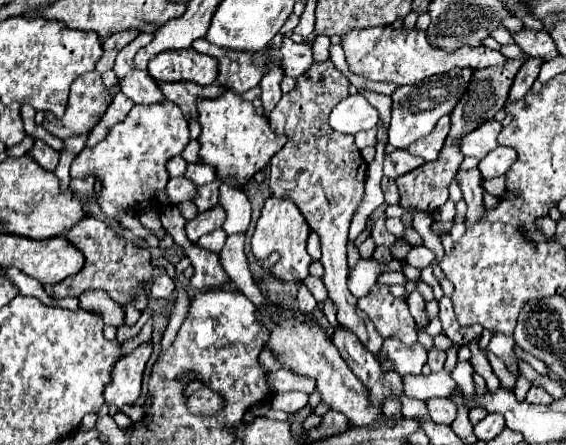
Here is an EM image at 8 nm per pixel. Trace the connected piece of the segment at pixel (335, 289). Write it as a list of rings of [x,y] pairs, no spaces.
[[[323,61],[323,63],[313,63],[301,77],[297,77],[297,85],[293,91],[285,93],[279,101],[279,105],[271,111],[269,115],[269,125],[275,131],[275,135],[285,135],[287,143],[283,145],[283,149],[271,157],[271,175],[269,175],[269,189],[273,195],[277,197],[287,197],[291,199],[299,211],[303,213],[307,225],[311,231],[315,231],[321,239],[321,263],[325,267],[325,275],[323,275],[323,283],[325,289],[329,293],[329,299],[335,303],[337,307],[337,321],[343,329],[351,331],[369,353],[373,353],[375,357],[379,357],[381,347],[383,347],[383,337],[377,335],[373,323],[369,321],[369,317],[357,307],[357,299],[349,293],[347,289],[347,229],[351,223],[351,217],[357,209],[357,205],[363,199],[363,191],[365,191],[365,173],[367,173],[367,163],[363,161],[359,149],[353,143],[353,135],[343,135],[337,133],[329,127],[327,119],[331,109],[341,103],[343,99],[349,97],[349,79],[331,63],[331,61]]]

